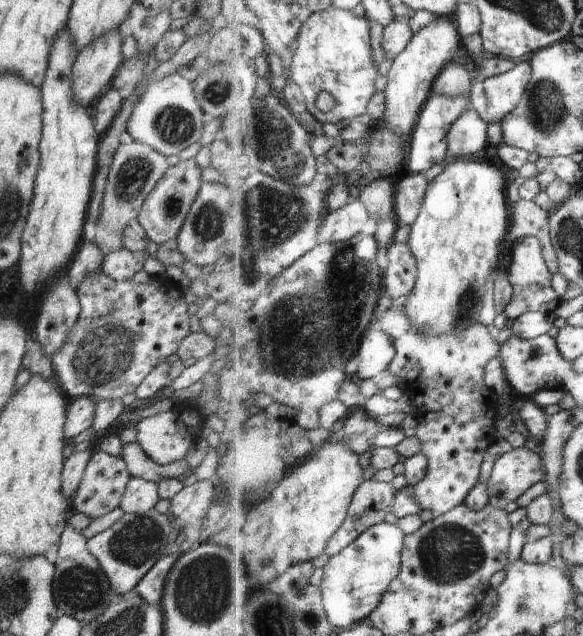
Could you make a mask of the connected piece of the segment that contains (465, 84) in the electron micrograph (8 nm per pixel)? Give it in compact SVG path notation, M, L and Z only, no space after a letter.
M462 59L447 66L436 80L433 94L448 97L471 95L473 83Z

